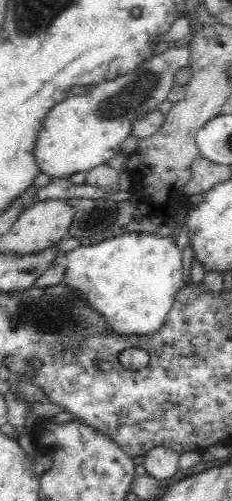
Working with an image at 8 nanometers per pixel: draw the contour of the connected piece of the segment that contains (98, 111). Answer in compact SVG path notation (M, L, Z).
M169 47L150 60L140 62L132 72L120 74L100 84L88 84L85 94L70 94L48 110L38 133L34 156L39 170L54 178L69 178L74 172L88 172L106 164L121 153L124 140L130 136L130 124L144 114L158 110L174 86L174 75L189 64L189 47Z

